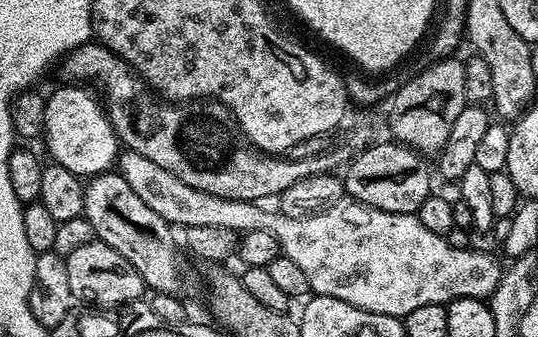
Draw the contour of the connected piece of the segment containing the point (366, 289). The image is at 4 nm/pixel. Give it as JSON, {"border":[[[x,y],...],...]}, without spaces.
{"border":[[[128,151],[122,152],[115,162],[116,172],[121,174],[123,179],[127,179],[127,183],[131,187],[131,191],[135,191],[135,195],[139,195],[139,199],[143,199],[143,203],[147,203],[147,207],[151,207],[151,211],[155,211],[155,215],[159,215],[165,221],[168,221],[170,226],[184,227],[190,229],[191,227],[227,227],[234,231],[244,231],[247,229],[262,229],[263,231],[271,231],[277,242],[281,245],[281,253],[287,259],[292,259],[293,262],[307,274],[307,283],[310,290],[318,297],[334,297],[343,303],[351,303],[355,307],[359,307],[363,311],[371,311],[379,315],[391,315],[392,317],[399,317],[404,319],[408,313],[415,311],[415,307],[427,307],[427,303],[439,303],[443,306],[448,306],[450,301],[455,299],[463,299],[464,297],[480,297],[482,299],[492,298],[493,293],[497,289],[497,285],[501,282],[503,276],[503,268],[489,253],[480,253],[476,247],[470,247],[465,250],[451,247],[450,243],[445,237],[435,235],[435,231],[427,231],[427,227],[423,227],[423,223],[419,223],[419,219],[412,213],[388,213],[387,211],[379,211],[370,205],[364,205],[362,201],[354,201],[352,199],[342,199],[336,201],[330,209],[326,209],[323,213],[312,213],[306,217],[288,217],[286,213],[274,211],[268,213],[267,210],[261,209],[260,204],[252,201],[236,201],[235,199],[223,199],[219,195],[211,195],[199,191],[195,187],[187,187],[187,183],[183,183],[183,179],[179,179],[175,175],[171,175],[171,171],[167,171],[163,167],[158,167],[152,159],[147,159],[138,153],[130,153]]]}

